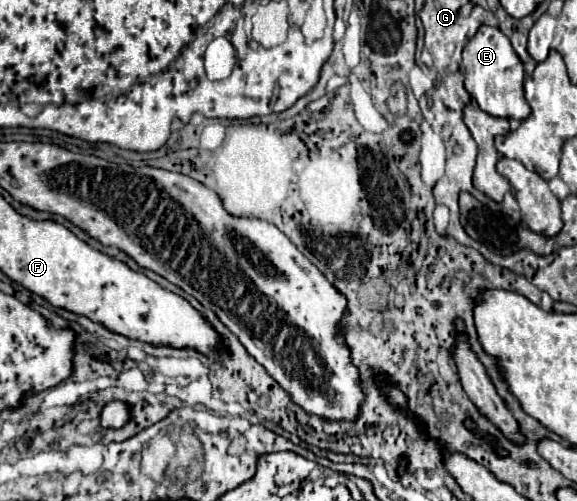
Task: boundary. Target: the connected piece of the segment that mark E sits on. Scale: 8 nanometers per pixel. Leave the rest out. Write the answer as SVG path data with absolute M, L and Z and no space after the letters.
M481 26L477 34L463 48L463 66L465 66L465 90L477 100L479 108L491 116L517 118L523 120L531 114L531 108L523 94L523 64L515 54L509 38L499 28Z

